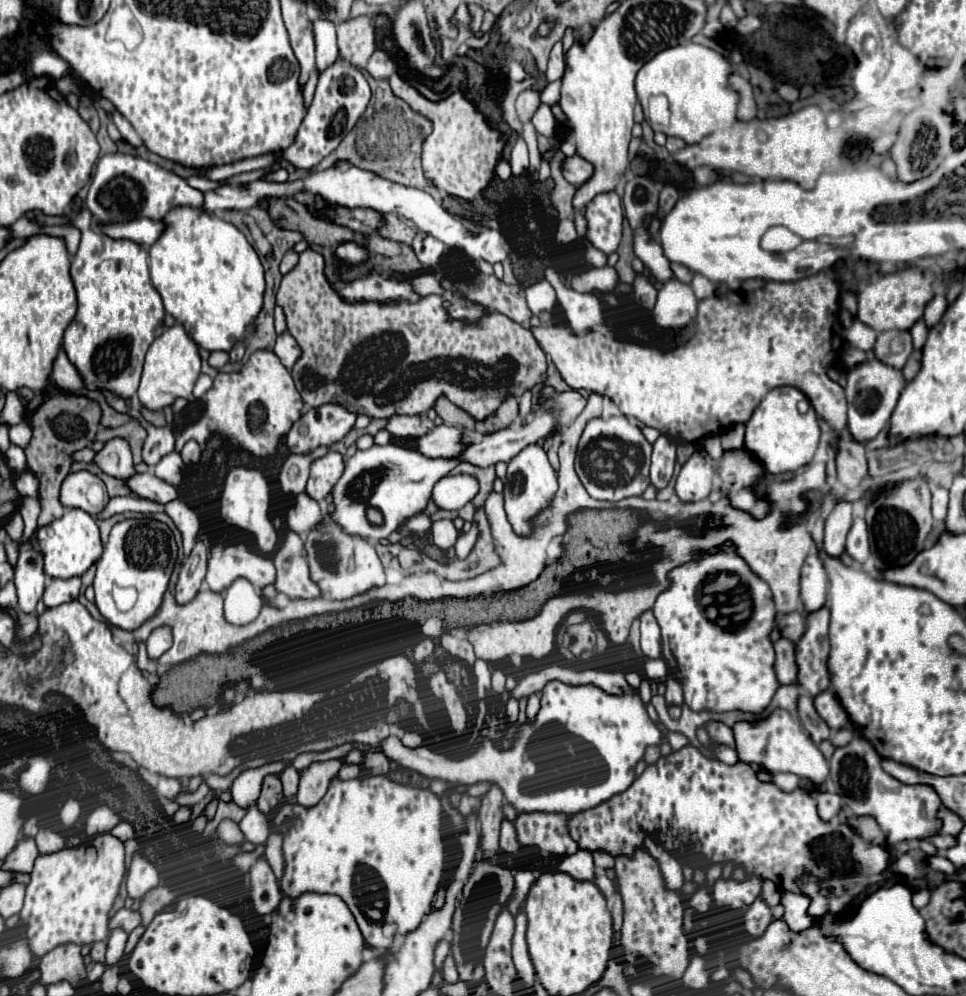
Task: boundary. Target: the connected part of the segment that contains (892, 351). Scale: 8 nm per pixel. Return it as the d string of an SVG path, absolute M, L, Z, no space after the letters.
M906 330L880 332L878 340L874 344L874 354L876 354L876 360L902 370L908 356L912 354L910 332L906 332Z

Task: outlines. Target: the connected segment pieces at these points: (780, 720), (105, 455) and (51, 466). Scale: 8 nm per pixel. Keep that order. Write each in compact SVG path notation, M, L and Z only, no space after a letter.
M776 708L768 718L758 722L736 722L732 732L736 740L736 752L742 762L760 764L770 772L792 772L796 776L810 778L814 784L822 784L828 776L828 762L818 746L810 740L798 720L782 708Z
M112 438L104 444L104 448L100 452L96 452L94 456L94 464L120 480L130 478L136 470L132 468L132 454L130 454L130 446L124 438Z
M52 380L46 386L46 394L48 398L38 406L38 410L30 412L28 416L28 422L32 428L32 440L24 448L28 470L40 482L38 500L40 500L42 512L38 516L38 526L50 524L64 514L64 508L58 500L58 492L60 492L62 480L70 472L70 464L72 464L70 454L92 444L98 432L98 426L100 426L100 418L102 418L102 408L96 400L90 400L86 396L76 396L70 392L62 392L54 386Z

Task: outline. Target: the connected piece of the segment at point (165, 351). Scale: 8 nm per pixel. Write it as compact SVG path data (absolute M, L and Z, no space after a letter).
M174 324L172 328L164 330L162 336L158 336L152 342L146 354L146 364L144 364L144 372L138 388L138 398L142 406L150 410L160 410L170 406L176 398L190 398L194 382L200 376L200 364L202 364L202 358L200 358L198 346L196 342L192 342L192 338L188 338L188 332L184 330L184 326Z

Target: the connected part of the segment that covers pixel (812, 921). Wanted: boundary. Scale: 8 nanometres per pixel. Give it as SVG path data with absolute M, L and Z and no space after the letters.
M782 892L782 906L786 908L784 912L784 920L790 926L792 932L802 932L808 930L816 924L820 924L818 918L812 918L808 914L808 898L804 898L804 894L792 894L792 892Z

